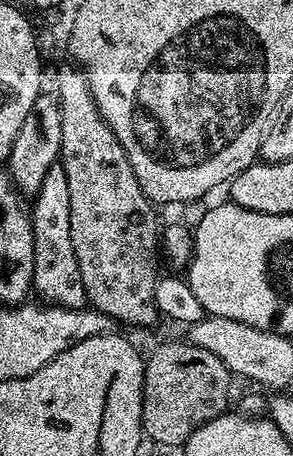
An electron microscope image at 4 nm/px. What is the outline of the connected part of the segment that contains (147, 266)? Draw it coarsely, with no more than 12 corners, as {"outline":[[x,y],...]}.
{"outline":[[75,64],[59,165],[87,304],[158,321],[153,202]]}

